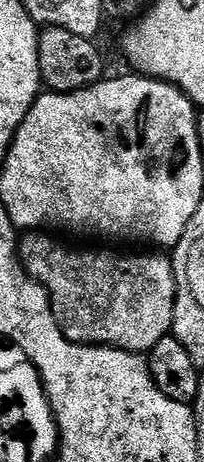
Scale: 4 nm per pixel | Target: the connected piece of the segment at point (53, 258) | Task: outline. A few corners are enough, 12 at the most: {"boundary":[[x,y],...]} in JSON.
{"boundary":[[19,240],[74,344],[150,353],[172,335],[170,259]]}

